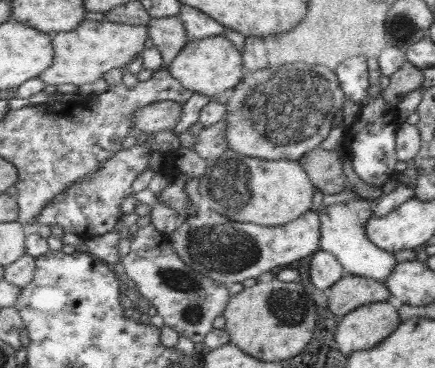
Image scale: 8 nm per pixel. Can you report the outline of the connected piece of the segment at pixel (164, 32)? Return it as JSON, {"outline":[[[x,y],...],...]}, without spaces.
{"outline":[[[180,16],[156,17],[149,23],[151,39],[160,47],[166,63],[172,63],[192,40]]]}

